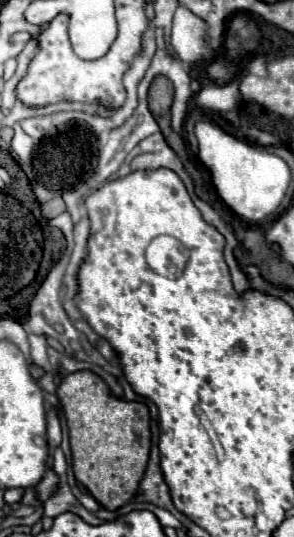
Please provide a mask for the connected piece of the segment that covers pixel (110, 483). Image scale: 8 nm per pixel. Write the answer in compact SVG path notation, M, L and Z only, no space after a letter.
M91 371L63 377L57 395L67 417L77 481L109 511L131 503L137 497L151 449L151 419L147 406L137 401L115 399L103 379Z

